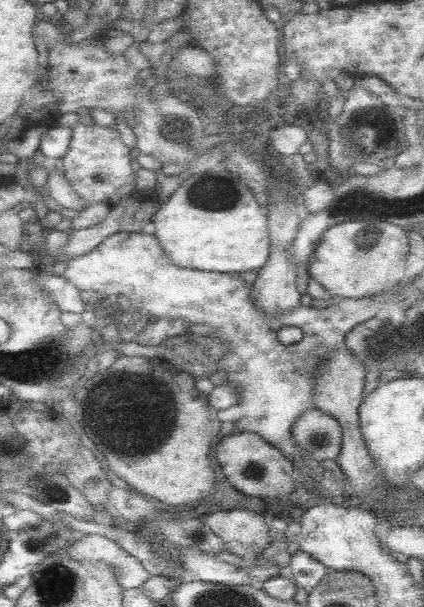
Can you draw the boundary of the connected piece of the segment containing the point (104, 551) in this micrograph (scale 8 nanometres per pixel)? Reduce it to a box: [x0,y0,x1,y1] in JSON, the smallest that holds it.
[63,535,151,589]

